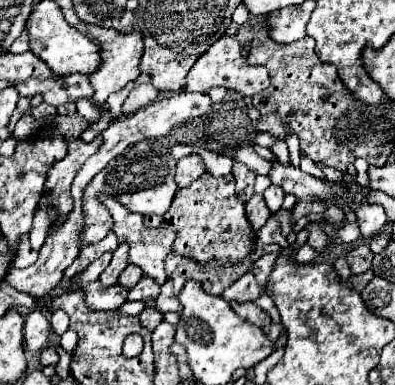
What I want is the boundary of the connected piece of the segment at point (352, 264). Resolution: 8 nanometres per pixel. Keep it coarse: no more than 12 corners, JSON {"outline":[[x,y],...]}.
{"outline":[[360,243],[346,255],[352,273],[370,269],[372,251]]}

